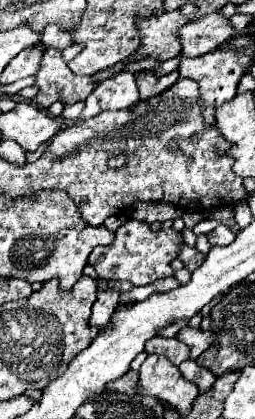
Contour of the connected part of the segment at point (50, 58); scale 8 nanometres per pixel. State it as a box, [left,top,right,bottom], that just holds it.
[34,48,96,108]

